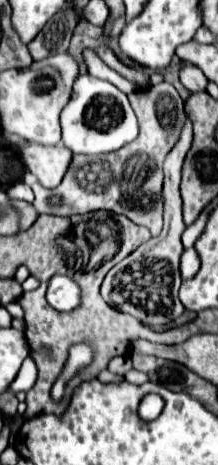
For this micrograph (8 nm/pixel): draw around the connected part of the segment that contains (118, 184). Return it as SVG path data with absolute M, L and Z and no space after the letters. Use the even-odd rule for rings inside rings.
M161 82L159 86L149 86L147 90L131 92L129 102L139 120L139 136L131 144L125 144L123 148L109 154L107 166L101 168L109 174L109 182L107 182L107 178L99 178L99 180L95 180L95 184L83 186L77 180L77 174L83 168L83 164L97 162L97 158L73 154L67 174L63 176L63 180L57 188L47 190L41 184L33 184L33 192L35 192L33 206L37 212L73 216L73 214L87 214L91 210L103 208L103 210L123 212L129 216L129 220L135 220L135 224L147 226L153 236L159 236L161 226L163 226L163 196L161 196L163 160L165 160L167 152L171 152L171 148L175 146L179 132L183 128L183 120L185 120L183 100L171 84Z

